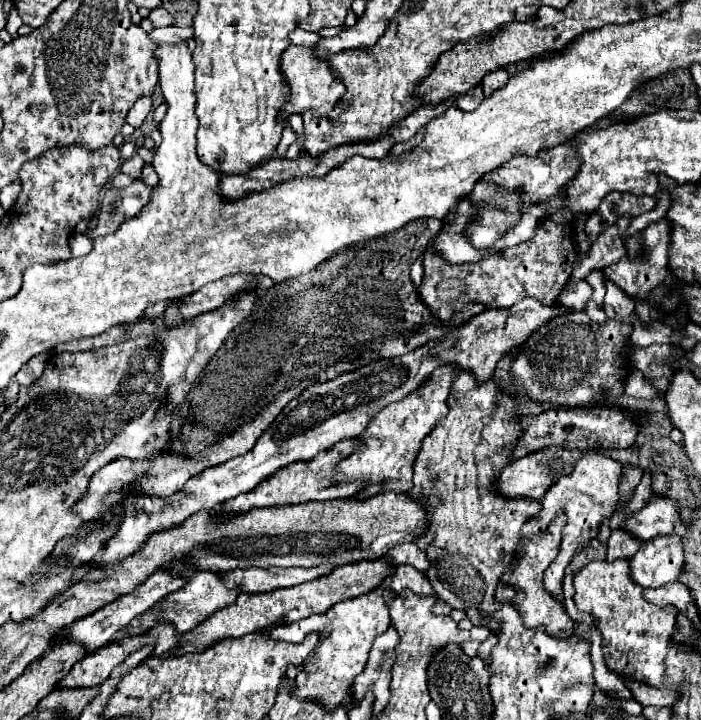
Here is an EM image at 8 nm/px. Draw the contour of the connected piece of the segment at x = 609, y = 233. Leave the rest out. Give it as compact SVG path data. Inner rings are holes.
M612 225L612 227L604 229L604 233L600 233L600 237L592 243L592 247L586 255L578 257L570 281L584 279L592 269L604 269L608 265L614 265L626 253L628 251L624 247L624 237L616 231L616 225Z

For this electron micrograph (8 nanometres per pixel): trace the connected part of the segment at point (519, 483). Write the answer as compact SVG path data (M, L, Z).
M548 447L548 449L540 449L536 453L530 453L522 459L512 461L510 465L504 467L502 477L500 477L500 493L504 497L534 497L534 499L544 499L544 493L562 477L568 475L574 467L574 463L580 459L580 451L572 451L572 449L558 449L558 447Z

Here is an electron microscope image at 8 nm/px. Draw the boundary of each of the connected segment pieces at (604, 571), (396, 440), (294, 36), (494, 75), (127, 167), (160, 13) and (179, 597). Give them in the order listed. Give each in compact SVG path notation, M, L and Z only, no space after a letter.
M590 561L574 577L574 601L578 611L590 613L602 633L602 651L612 673L630 673L634 679L650 687L662 687L664 657L670 649L670 639L676 633L678 611L672 605L658 607L642 597L642 587L630 579L628 561L614 563Z
M444 365L440 369L434 369L428 375L428 381L424 381L420 389L404 397L404 401L396 401L384 407L372 419L372 425L368 425L368 429L360 433L360 441L362 445L366 445L366 449L358 447L354 453L344 457L336 465L336 473L342 475L338 483L350 483L350 481L362 481L364 485L382 483L382 491L406 493L406 489L412 487L412 467L420 451L422 439L448 413L446 397L450 393L454 379L456 379L456 373L452 365Z
M299 27L289 35L291 45L301 45L305 47L312 47L320 38L321 36L318 33L304 31Z
M496 69L492 73L488 73L482 81L482 89L484 89L484 97L490 97L496 89L504 87L504 83L508 81L508 73L506 69Z
M132 155L130 159L126 159L126 161L122 163L120 171L126 173L126 175L132 175L132 179L138 179L140 173L142 173L142 167L144 167L144 161L142 161L138 155Z
M154 9L150 13L150 21L154 23L154 27L164 27L170 25L170 13L166 9Z
M200 571L182 589L164 597L164 605L160 609L156 623L170 623L170 625L176 625L176 633L186 633L188 629L192 629L192 625L204 621L210 613L216 613L216 611L224 609L226 605L232 605L232 601L236 601L236 597L238 597L238 591L226 589L220 575L216 575L212 571Z

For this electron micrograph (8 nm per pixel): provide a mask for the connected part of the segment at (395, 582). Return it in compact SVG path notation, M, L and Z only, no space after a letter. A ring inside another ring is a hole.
M402 565L402 567L396 569L396 573L392 577L392 589L396 593L400 593L404 589L410 589L410 591L414 591L418 595L430 595L430 597L436 595L430 581L428 581L428 577L424 573L420 573L420 571L408 567L408 565Z

